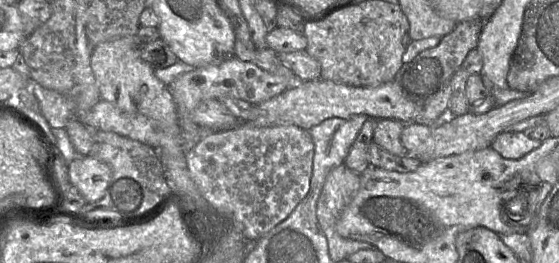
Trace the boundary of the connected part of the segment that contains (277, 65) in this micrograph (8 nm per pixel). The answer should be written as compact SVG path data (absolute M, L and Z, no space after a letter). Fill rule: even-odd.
M235 41L234 56L242 61L252 62L259 68L277 76L286 78L289 81L289 87L298 86L300 80L292 70L286 68L278 59L278 53L267 47L264 49L249 50L240 41Z

